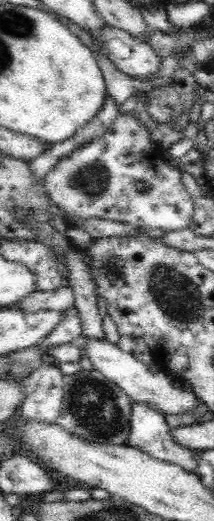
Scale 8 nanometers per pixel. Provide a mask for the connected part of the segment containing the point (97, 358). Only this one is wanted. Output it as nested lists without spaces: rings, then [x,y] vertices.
[[[86,337],[85,343],[79,347],[80,352],[83,350],[90,360],[92,369],[99,371],[106,379],[112,380],[118,387],[121,387],[131,400],[153,407],[164,415],[174,415],[174,413],[186,415],[186,413],[190,414],[194,411],[198,397],[194,392],[190,392],[190,389],[172,386],[174,379],[170,374],[164,371],[152,374],[147,365],[142,364],[134,356],[122,351],[116,344],[107,342],[105,339]]]

